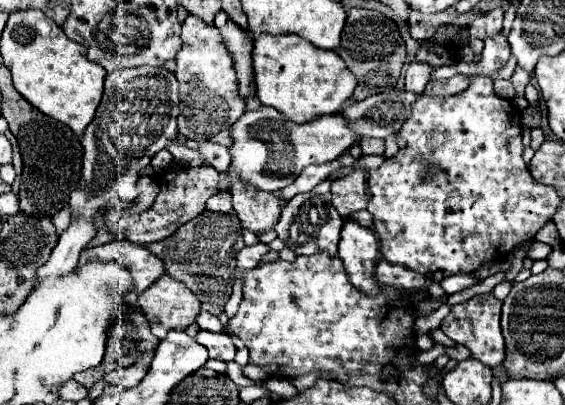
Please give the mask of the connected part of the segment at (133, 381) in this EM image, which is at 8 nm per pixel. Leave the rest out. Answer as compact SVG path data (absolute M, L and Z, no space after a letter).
M148 353L144 359L136 361L134 365L130 365L126 369L116 369L116 371L108 373L106 381L112 385L118 385L118 387L124 387L124 389L136 387L144 379L144 375L148 373L150 363L152 363L152 353Z

